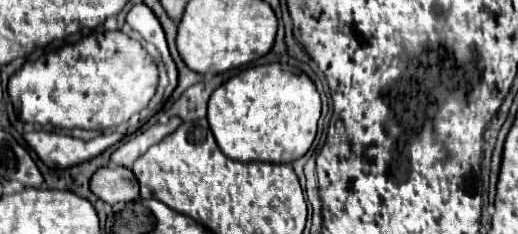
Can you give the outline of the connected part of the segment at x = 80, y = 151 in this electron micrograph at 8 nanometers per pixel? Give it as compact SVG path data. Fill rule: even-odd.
M34 130L24 134L26 144L38 154L38 158L50 168L70 168L74 164L82 164L102 154L106 148L114 146L122 134L100 134L88 142L76 140L72 136Z

